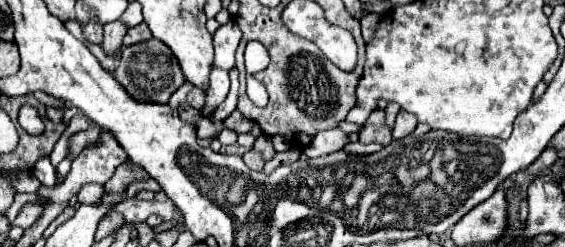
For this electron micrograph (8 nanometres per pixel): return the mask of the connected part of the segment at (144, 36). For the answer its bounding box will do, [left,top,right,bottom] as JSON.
[123,23,153,47]

